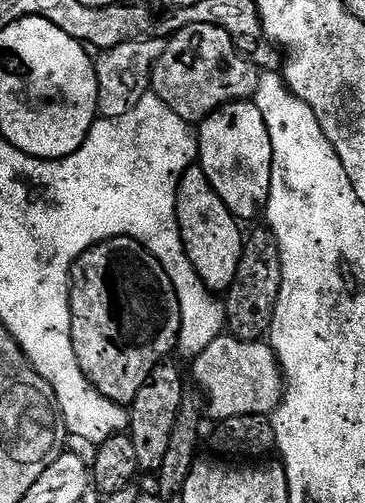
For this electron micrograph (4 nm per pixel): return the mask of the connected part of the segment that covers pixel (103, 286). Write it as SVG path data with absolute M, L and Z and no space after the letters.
M112 237L109 241L100 241L97 245L92 245L81 255L72 265L70 274L70 284L68 287L68 302L72 305L72 342L74 343L74 355L78 355L78 367L86 375L86 379L103 395L114 403L128 407L133 399L141 391L148 376L154 371L157 364L169 356L168 352L173 351L177 344L177 337L180 333L180 315L178 305L178 295L171 286L165 274L159 273L159 268L150 261L146 247L129 237Z

